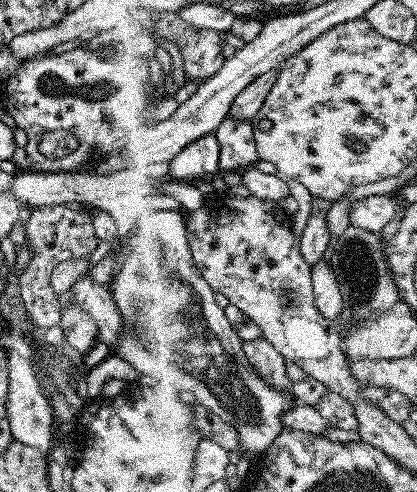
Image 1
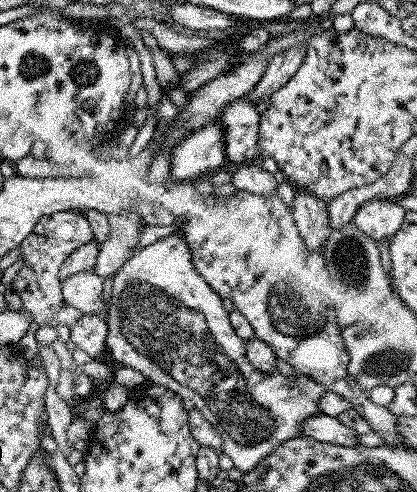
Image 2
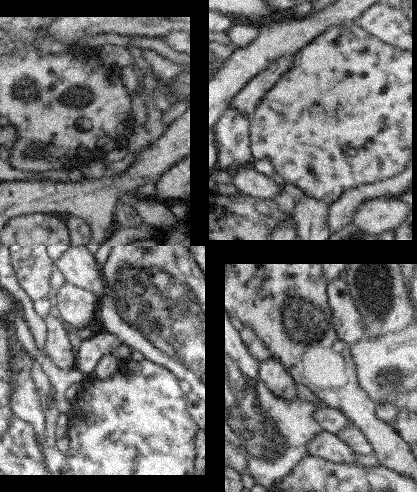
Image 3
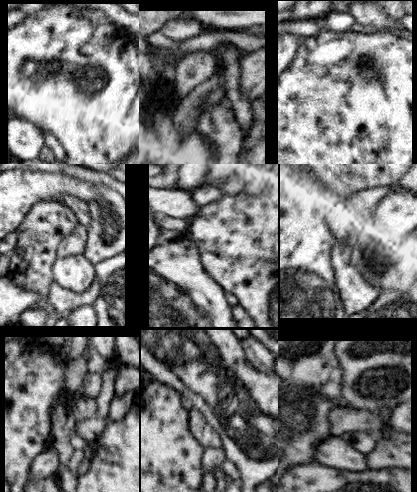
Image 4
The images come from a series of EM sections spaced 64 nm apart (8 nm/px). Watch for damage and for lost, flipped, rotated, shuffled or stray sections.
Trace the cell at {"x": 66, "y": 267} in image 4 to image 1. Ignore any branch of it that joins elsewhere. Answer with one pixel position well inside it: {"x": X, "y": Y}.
{"x": 95, "y": 300}

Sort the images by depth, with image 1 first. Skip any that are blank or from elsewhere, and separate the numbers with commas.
1, 3, 2, 4

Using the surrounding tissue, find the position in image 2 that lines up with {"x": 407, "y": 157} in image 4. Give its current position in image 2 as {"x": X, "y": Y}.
{"x": 390, "y": 152}

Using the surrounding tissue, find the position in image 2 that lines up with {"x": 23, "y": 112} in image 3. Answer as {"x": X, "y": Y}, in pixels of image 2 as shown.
{"x": 35, "y": 93}

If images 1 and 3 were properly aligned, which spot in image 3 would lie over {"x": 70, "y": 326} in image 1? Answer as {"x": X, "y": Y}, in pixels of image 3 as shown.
{"x": 64, "y": 299}

